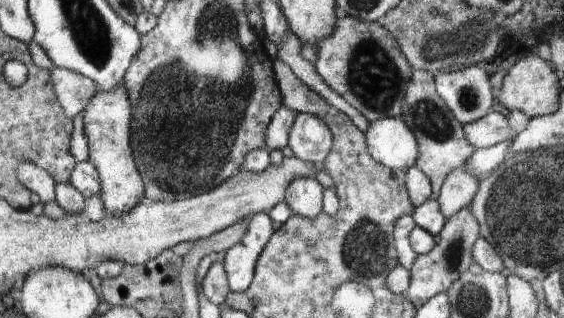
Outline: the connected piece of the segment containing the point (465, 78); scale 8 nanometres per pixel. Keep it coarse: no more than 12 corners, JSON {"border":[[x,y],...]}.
{"border":[[477,64],[434,74],[463,126],[493,111],[490,77]]}

